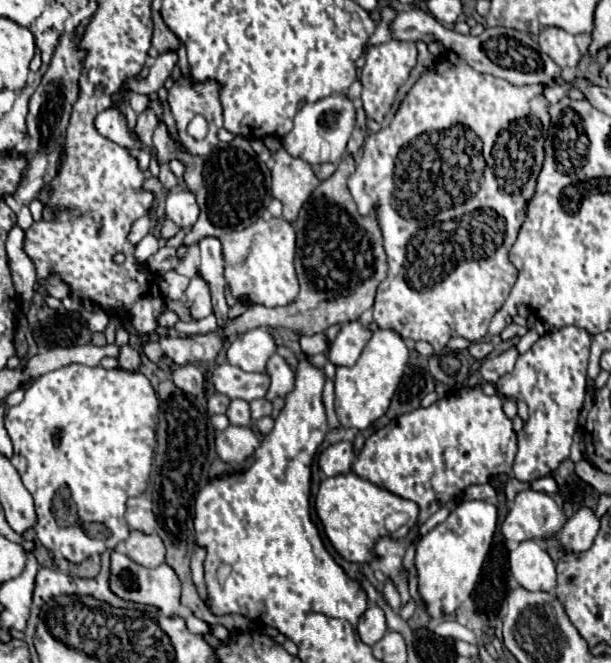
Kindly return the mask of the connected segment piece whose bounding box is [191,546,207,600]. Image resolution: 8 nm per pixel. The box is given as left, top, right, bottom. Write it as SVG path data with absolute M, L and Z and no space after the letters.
M197 546L195 552L193 552L193 558L191 558L191 572L193 572L193 582L197 586L197 592L199 596L205 600L205 586L203 586L203 562L205 562L205 548Z

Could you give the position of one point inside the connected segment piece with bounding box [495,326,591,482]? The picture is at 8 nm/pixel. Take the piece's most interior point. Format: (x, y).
(551, 376)

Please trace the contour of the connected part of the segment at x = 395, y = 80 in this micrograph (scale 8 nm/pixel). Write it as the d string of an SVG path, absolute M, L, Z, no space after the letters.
M391 38L389 42L369 48L367 52L367 62L361 70L361 84L363 84L363 94L361 94L361 102L363 108L367 112L367 116L371 116L373 120L381 122L383 116L389 112L393 98L397 94L397 88L407 80L411 68L417 63L417 48L415 42L401 42Z

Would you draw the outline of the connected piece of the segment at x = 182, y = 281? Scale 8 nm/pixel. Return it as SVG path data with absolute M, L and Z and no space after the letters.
M175 270L166 272L159 277L159 287L163 296L170 300L179 300L190 283L190 279Z

